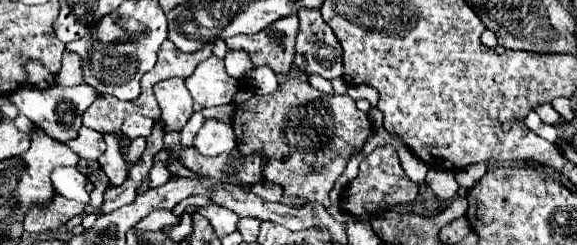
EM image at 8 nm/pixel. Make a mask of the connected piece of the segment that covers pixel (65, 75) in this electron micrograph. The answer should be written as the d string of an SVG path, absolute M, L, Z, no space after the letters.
M69 50L63 52L61 70L59 70L59 76L55 76L55 82L63 84L63 86L73 86L73 84L81 84L83 82L81 58L75 52L69 52Z

